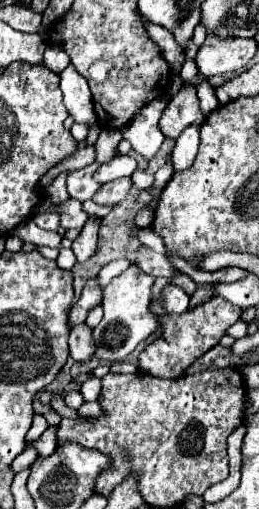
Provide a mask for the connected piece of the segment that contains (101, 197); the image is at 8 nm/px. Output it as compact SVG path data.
M122 177L122 179L110 181L106 185L100 185L100 189L94 195L94 201L100 205L116 205L128 195L130 189L132 189L132 179Z

